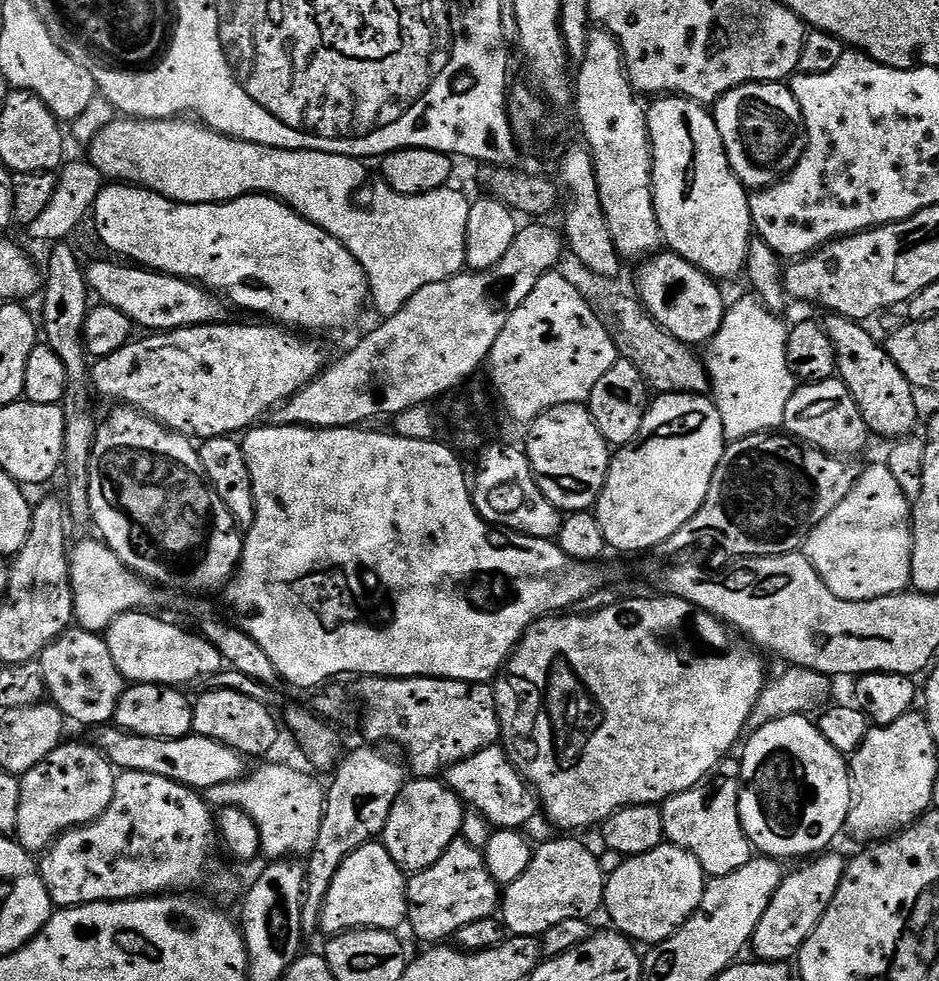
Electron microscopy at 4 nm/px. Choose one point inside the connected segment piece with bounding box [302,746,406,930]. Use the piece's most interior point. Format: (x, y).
(367, 783)

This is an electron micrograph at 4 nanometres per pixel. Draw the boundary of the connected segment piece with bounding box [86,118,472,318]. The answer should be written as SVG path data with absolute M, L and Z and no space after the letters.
M117 118L111 124L107 124L92 139L91 144L87 145L86 152L88 152L86 154L87 159L109 181L135 184L141 188L149 188L151 192L162 194L179 204L224 204L228 200L237 200L239 196L250 196L253 194L275 196L277 200L281 200L289 208L293 208L297 214L304 216L310 222L314 222L322 230L326 230L326 234L338 238L338 242L342 242L342 246L346 246L346 250L350 250L350 254L354 254L354 258L362 266L362 270L368 279L371 307L376 307L377 317L380 318L387 318L398 314L398 310L402 310L402 306L406 301L414 298L414 294L418 294L418 290L422 290L422 286L430 286L434 282L442 282L451 276L459 276L466 268L464 258L464 251L466 250L466 222L470 222L470 210L472 209L469 197L466 198L462 193L455 192L452 186L445 186L433 192L422 194L421 196L403 196L395 192L386 183L383 176L377 174L373 169L372 173L364 165L367 163L363 159L354 156L339 156L338 154L330 154L329 152L311 152L305 148L271 148L270 146L262 146L254 142L235 140L234 137L223 136L221 132L216 132L214 129L208 127L207 124L197 122L192 118L173 118L171 120Z

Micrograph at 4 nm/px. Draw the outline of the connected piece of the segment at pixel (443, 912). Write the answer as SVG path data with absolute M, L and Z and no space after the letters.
M463 838L450 842L446 854L434 862L426 870L409 875L408 881L408 919L407 927L412 927L412 932L420 940L432 940L428 942L444 942L447 938L455 937L462 926L470 926L478 918L487 916L495 917L502 904L502 888L495 878L488 872L481 849L470 846Z

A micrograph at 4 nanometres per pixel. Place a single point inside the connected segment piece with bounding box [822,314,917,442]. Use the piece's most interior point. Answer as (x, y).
(886, 399)

